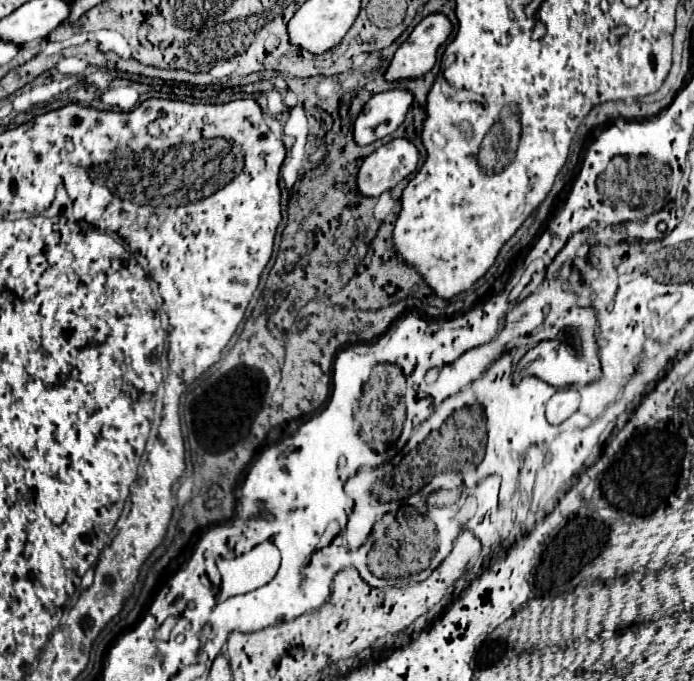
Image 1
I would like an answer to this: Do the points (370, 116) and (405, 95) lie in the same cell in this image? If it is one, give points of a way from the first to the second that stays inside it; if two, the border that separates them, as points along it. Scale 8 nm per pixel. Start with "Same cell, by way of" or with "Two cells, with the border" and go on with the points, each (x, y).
Same cell, by way of (387, 107)

